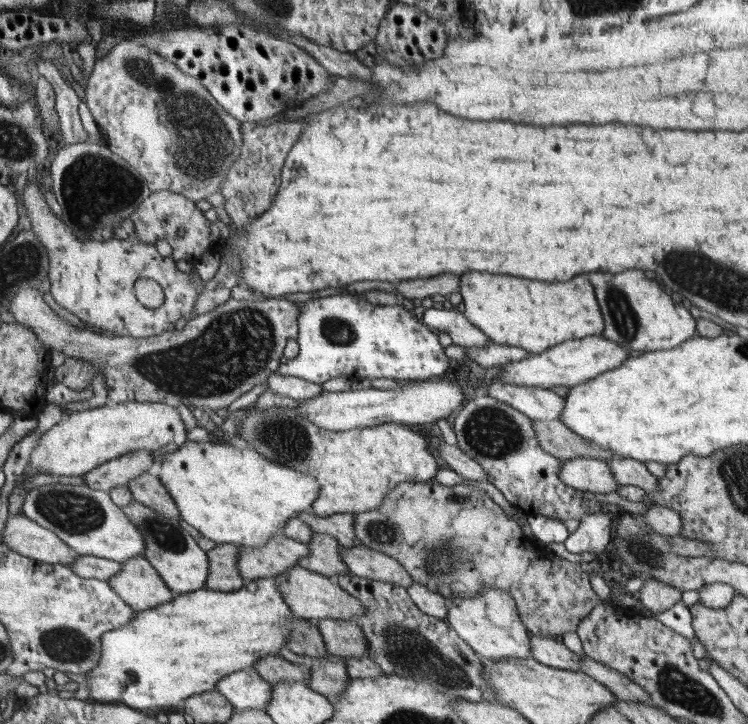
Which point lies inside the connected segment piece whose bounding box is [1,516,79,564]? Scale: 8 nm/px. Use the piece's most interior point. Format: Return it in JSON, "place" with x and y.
{"place":[20,534]}

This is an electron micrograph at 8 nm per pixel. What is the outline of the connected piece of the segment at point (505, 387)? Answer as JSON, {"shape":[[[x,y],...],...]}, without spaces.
{"shape":[[[493,376],[487,396],[495,398],[503,404],[509,404],[511,408],[519,410],[521,414],[529,416],[531,420],[561,420],[565,398],[557,396],[551,390],[537,388],[537,386],[515,386],[515,384],[503,384],[499,378]]]}

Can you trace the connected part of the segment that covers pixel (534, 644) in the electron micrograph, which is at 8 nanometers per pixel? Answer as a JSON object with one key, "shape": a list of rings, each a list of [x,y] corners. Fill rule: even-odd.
{"shape":[[[531,636],[531,652],[533,660],[549,666],[549,668],[561,668],[569,672],[579,672],[581,670],[581,656],[569,652],[563,644],[557,644],[551,638],[545,636]]]}

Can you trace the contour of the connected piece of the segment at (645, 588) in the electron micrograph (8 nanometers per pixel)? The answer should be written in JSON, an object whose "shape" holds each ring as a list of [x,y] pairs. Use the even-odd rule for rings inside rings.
{"shape":[[[647,578],[643,580],[645,584],[641,586],[641,590],[635,594],[635,598],[639,600],[639,604],[643,606],[645,614],[649,616],[657,616],[659,612],[665,612],[669,610],[673,604],[681,602],[681,594],[677,588],[665,584],[665,582],[659,582],[659,580],[653,580],[653,578]]]}

